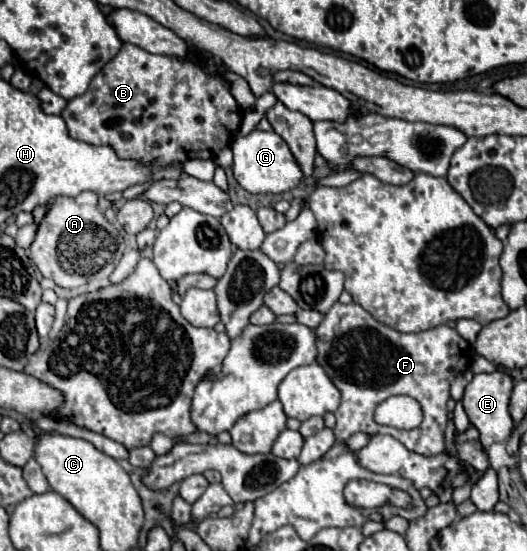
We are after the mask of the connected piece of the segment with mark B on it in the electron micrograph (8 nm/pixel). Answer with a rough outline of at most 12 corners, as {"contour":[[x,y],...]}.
{"contour":[[130,43],[60,113],[152,169],[214,159],[244,109]]}

